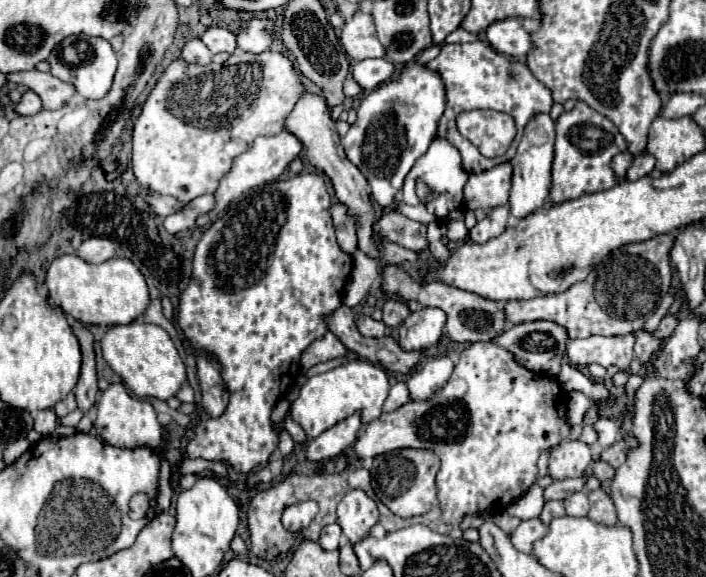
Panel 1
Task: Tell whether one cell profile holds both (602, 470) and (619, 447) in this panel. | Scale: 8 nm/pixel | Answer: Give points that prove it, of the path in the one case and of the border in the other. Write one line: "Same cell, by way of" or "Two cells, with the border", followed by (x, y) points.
Two cells, with the border (596, 458), (602, 461), (607, 461), (611, 466), (613, 466), (613, 468), (616, 469)

